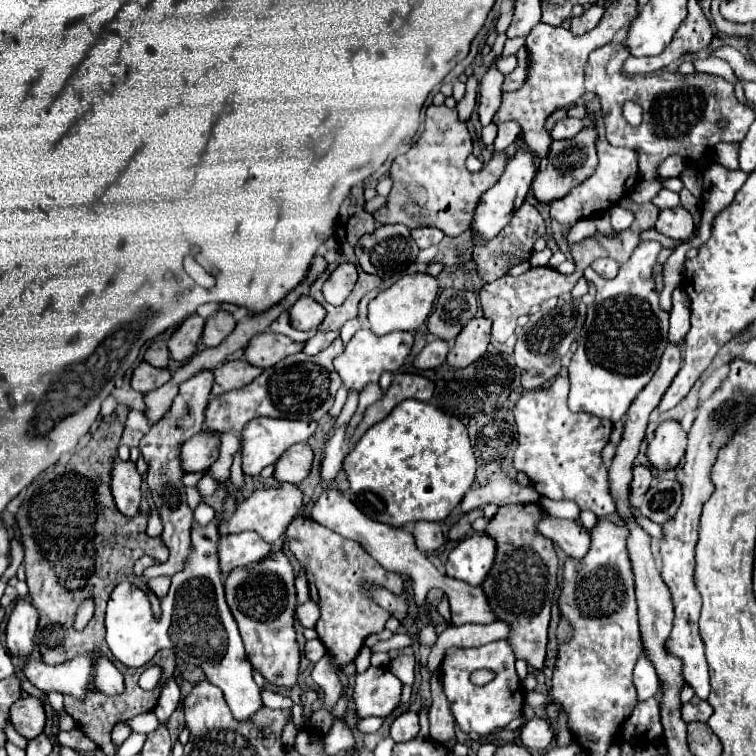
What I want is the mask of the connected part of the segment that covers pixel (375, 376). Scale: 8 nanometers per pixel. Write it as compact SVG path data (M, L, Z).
M363 328L351 338L345 352L335 358L335 370L339 372L343 384L349 390L361 390L369 382L379 382L379 376L383 370L395 372L403 364L403 360L407 358L411 346L413 346L413 334L411 332L399 330L399 332L389 332L385 336L375 336L369 328Z

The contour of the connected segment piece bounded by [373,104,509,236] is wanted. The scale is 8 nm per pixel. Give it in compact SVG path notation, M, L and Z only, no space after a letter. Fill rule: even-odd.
M429 106L425 130L421 138L403 156L397 156L391 164L393 188L387 202L375 210L373 218L379 224L405 224L409 228L435 226L447 236L459 236L469 230L475 214L475 206L483 192L487 192L503 174L509 156L507 152L495 152L493 162L485 164L481 172L471 174L465 168L465 158L473 152L471 134L467 122L459 120L455 108ZM427 194L427 198L425 198Z

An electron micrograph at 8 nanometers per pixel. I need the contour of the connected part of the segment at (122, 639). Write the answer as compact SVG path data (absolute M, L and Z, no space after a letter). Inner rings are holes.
M229 492L223 510L215 514L215 518L207 526L193 522L191 554L187 556L187 566L173 576L171 588L167 596L161 600L159 618L151 614L149 598L141 588L137 588L131 582L121 582L109 596L105 626L107 626L109 650L125 666L141 668L155 656L155 652L169 646L179 658L187 662L191 656L191 662L201 664L207 680L223 690L233 716L237 720L243 720L253 716L263 706L261 688L253 680L253 666L245 654L237 624L225 602L223 580L221 580L223 576L219 570L219 554L217 554L217 544L221 538L219 524L237 510L237 504L239 498Z

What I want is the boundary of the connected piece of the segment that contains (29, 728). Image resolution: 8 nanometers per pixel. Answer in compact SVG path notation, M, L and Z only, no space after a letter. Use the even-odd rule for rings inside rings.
M33 696L19 698L11 706L9 716L11 716L13 728L27 740L31 740L43 732L45 710L43 710L43 704L39 702L39 698L33 698Z

